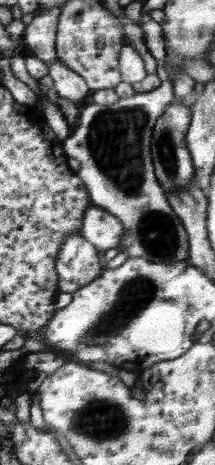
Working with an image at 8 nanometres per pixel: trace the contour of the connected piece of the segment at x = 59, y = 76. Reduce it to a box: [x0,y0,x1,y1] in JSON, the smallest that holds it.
[48,57,90,106]

